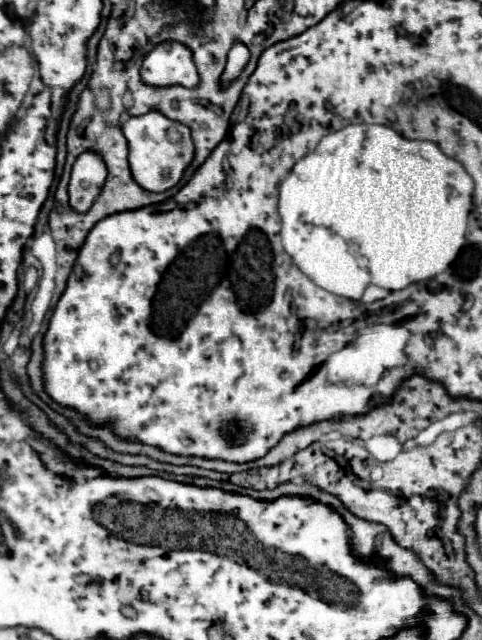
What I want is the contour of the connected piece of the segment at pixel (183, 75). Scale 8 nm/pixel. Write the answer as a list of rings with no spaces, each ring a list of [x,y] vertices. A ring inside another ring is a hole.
[[[162,42],[146,58],[140,68],[142,82],[148,86],[186,86],[198,84],[198,70],[188,46],[180,42]]]

